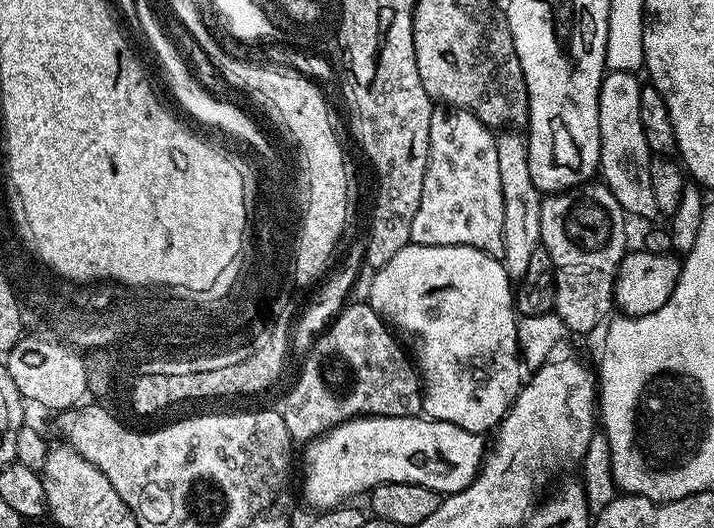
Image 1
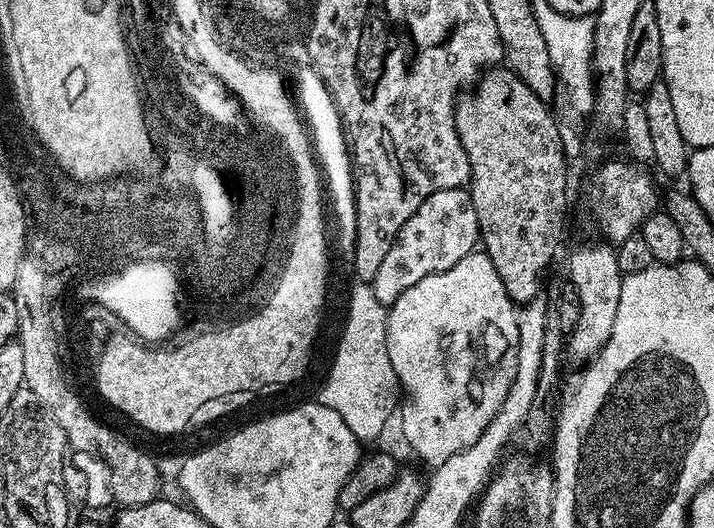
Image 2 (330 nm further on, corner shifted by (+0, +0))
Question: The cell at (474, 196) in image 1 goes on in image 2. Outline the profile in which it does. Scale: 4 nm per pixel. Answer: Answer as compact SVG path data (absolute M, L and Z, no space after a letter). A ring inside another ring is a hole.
M451 188L430 194L430 198L414 210L406 226L402 226L396 235L382 267L370 281L373 294L380 304L392 305L406 290L410 290L410 286L414 286L414 282L422 282L422 278L450 270L454 262L462 262L462 258L469 256L477 247L479 238L478 214L474 210L471 191Z

